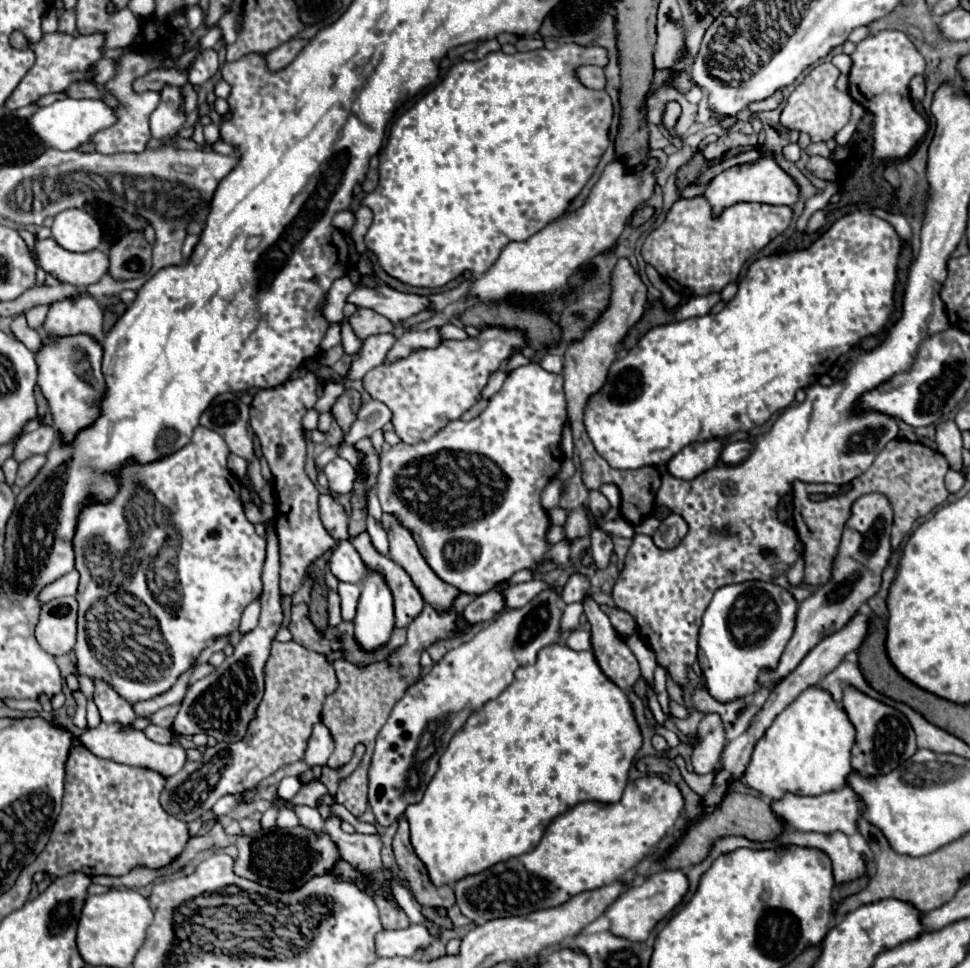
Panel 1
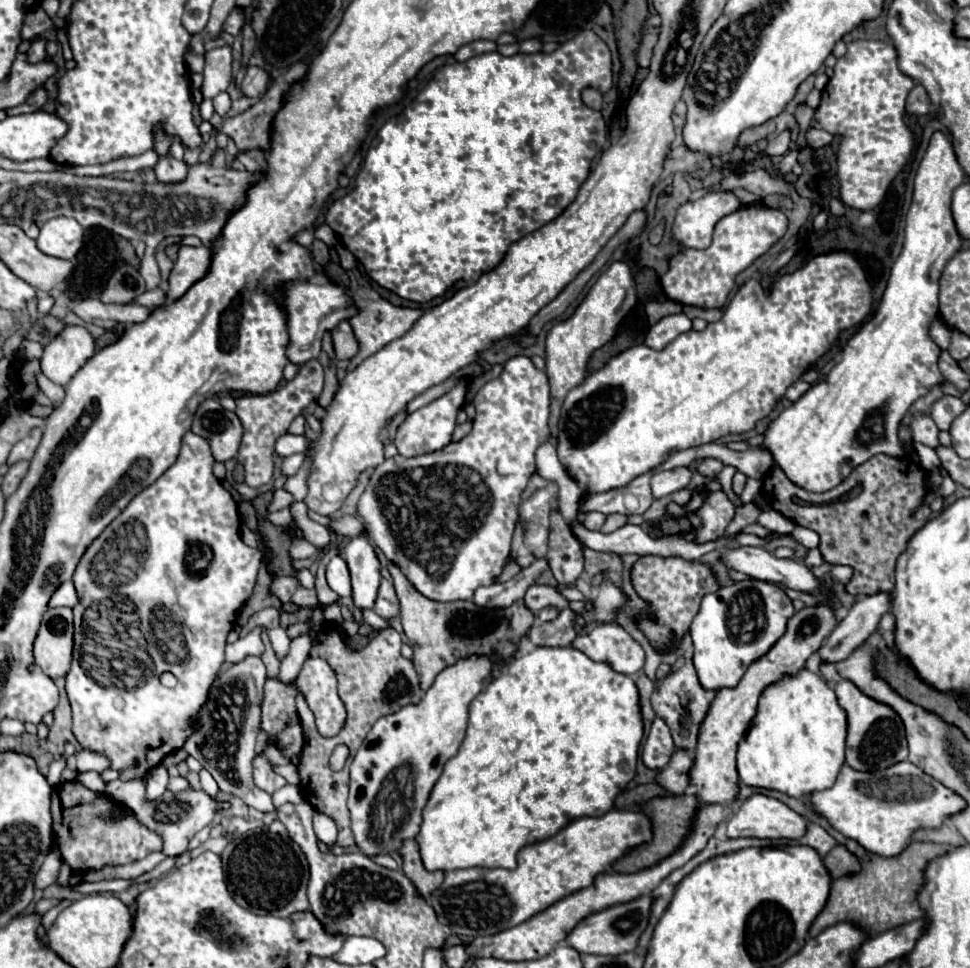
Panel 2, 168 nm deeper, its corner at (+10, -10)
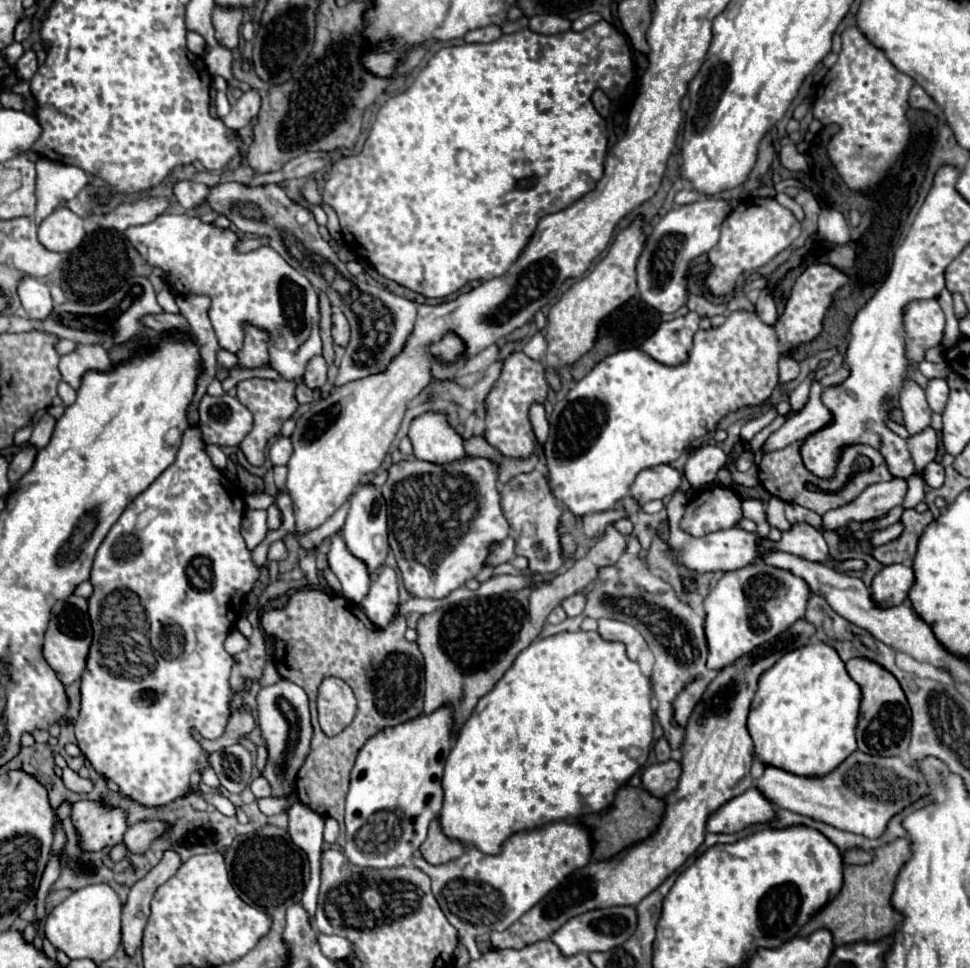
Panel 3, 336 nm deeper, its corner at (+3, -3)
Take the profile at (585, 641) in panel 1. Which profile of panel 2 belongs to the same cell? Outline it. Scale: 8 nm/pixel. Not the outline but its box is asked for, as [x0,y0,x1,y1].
[572,624,644,676]

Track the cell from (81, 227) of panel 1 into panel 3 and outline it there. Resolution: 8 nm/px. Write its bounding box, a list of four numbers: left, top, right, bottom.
[39,207,85,251]

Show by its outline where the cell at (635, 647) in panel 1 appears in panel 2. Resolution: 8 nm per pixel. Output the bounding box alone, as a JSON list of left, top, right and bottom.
[641,717,674,770]

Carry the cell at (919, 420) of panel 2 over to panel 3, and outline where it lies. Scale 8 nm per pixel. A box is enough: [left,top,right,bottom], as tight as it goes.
[899,379,931,433]

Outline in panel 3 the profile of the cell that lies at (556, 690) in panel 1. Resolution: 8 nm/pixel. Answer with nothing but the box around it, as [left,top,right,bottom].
[439,631,653,851]

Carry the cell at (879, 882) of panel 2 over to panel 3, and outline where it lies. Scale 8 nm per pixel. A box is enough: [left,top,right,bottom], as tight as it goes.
[799,839,909,945]

